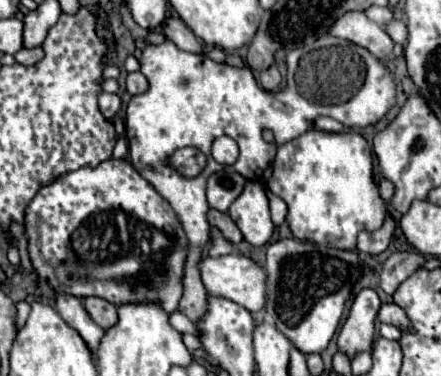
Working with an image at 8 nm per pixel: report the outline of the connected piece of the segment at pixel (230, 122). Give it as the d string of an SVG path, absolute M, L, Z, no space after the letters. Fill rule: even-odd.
M329 34L319 38L311 48L291 50L287 54L287 88L275 94L261 90L249 68L239 70L235 66L217 64L205 54L179 50L171 40L165 40L159 46L145 46L143 56L141 72L145 74L149 88L147 92L133 96L127 106L129 160L135 170L173 206L187 232L191 246L183 280L185 292L179 310L195 322L203 316L207 298L207 290L199 274L199 262L205 256L203 252L209 244L211 228L207 222L209 204L205 198L205 180L213 172L221 170L221 164L211 156L213 140L223 134L231 136L239 144L239 158L229 166L229 170L247 180L259 180L275 158L277 146L303 134L317 116L329 116L347 128L363 128L379 122L395 106L397 82L391 70L369 50ZM359 72L365 72L361 86L357 84ZM263 130L273 130L275 144L267 144L263 140ZM187 146L199 148L207 156L205 170L195 178L185 178L169 166L171 154Z

